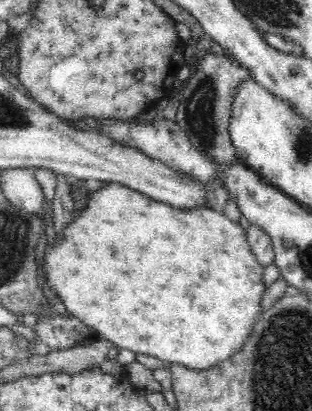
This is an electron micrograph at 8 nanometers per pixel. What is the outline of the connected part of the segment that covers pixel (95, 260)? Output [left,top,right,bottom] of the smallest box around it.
[42,183,266,371]

